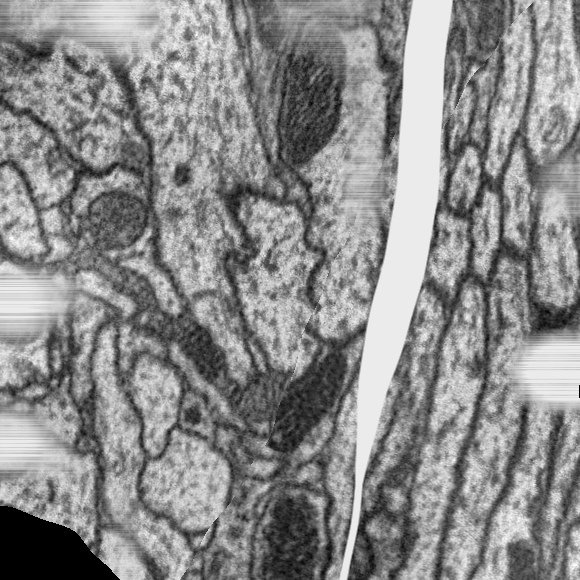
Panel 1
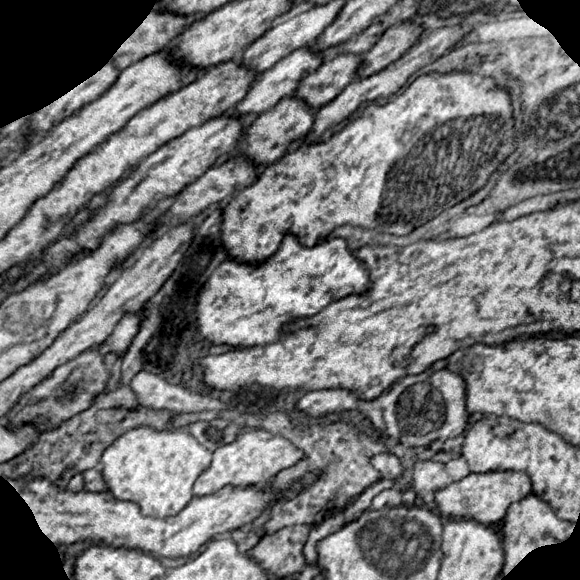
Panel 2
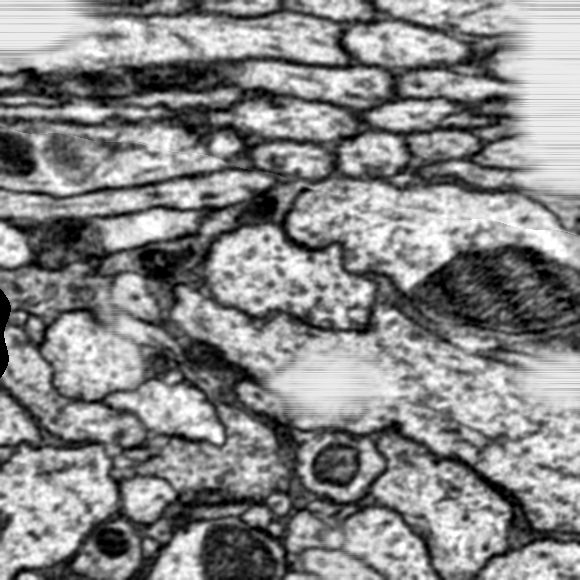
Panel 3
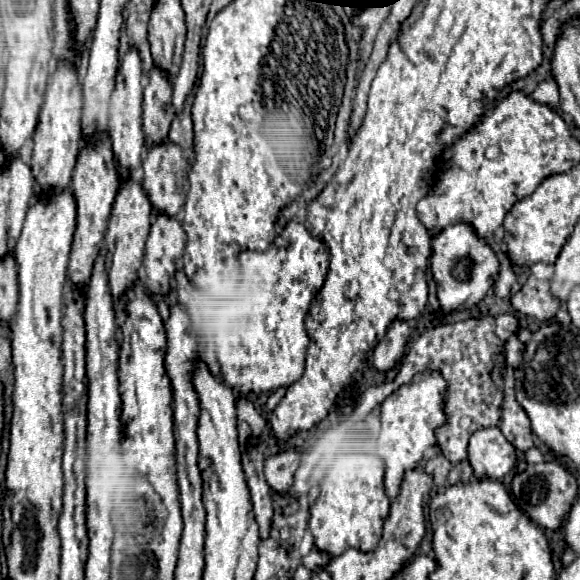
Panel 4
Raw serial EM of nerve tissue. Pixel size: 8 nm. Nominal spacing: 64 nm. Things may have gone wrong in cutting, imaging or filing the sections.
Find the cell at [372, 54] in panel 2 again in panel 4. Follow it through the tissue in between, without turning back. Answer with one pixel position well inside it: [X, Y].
[166, 28]

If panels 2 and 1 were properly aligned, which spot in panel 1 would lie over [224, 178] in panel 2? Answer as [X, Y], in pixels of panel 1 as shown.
[432, 307]

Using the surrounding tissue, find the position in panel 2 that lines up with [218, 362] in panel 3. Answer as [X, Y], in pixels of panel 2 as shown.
[262, 398]

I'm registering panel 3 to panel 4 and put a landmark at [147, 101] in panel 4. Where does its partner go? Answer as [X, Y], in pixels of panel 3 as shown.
[458, 136]

